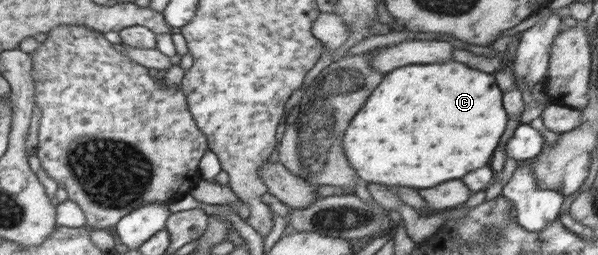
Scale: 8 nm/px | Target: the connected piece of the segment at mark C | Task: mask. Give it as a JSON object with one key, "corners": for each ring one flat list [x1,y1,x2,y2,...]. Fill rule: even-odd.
{"corners":[[445,61,439,65,411,64,384,74,381,87,368,96,369,101,362,107,361,115,358,112,353,116,345,129,345,158,357,177,367,183,425,189,447,179,459,179,467,171,486,165,505,127,501,91,489,72,469,69,465,65,455,61]]}

